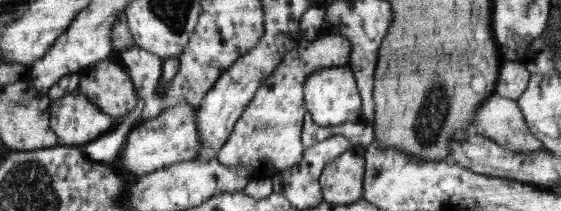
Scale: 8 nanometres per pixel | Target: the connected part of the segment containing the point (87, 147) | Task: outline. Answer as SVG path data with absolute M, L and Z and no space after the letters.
M131 118L121 120L119 127L111 131L109 135L103 135L101 139L95 139L95 142L84 144L81 148L83 155L91 161L105 162L108 165L116 165L115 160L119 152L123 151L127 136L131 129L135 128L135 121Z

